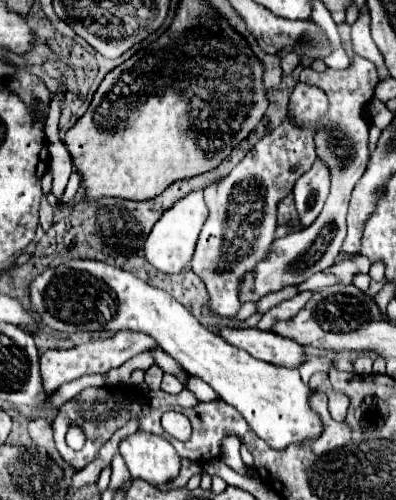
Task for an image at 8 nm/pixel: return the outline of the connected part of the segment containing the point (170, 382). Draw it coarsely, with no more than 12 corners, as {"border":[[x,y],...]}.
{"border":[[164,374],[162,390],[177,394],[183,384],[172,374]]}

